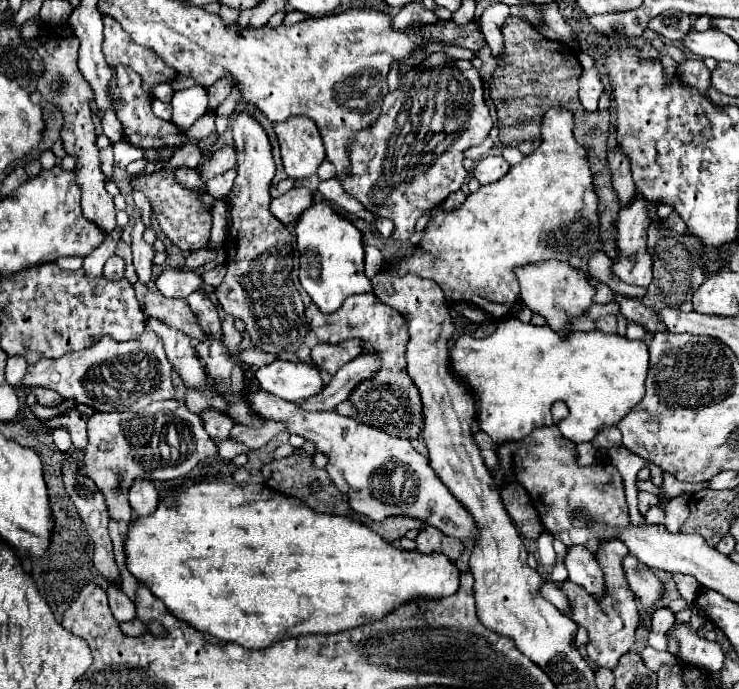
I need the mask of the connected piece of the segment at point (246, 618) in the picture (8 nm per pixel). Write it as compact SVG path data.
M199 483L189 487L187 491L179 493L167 493L161 495L159 507L153 515L145 519L137 519L133 527L127 531L127 541L125 541L125 553L127 553L127 569L131 575L139 581L145 581L153 595L163 599L167 609L173 615L179 615L179 619L189 621L189 625L197 627L203 633L209 633L221 641L233 641L239 643L245 649L267 649L281 639L291 639L291 637L301 637L301 635L331 635L331 633L343 633L347 629L355 629L359 625L367 625L373 621L381 621L395 609L403 607L407 601L413 599L445 599L451 597L459 589L459 569L455 567L453 561L449 561L443 553L419 553L419 551L403 551L381 539L375 531L371 531L367 525L361 521L349 519L349 517L339 517L339 515L327 515L327 513L315 513L303 501L281 495L279 491L269 489L263 483Z

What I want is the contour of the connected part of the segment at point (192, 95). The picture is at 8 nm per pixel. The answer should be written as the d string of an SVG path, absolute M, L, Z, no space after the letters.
M193 85L189 89L175 91L171 107L173 107L173 123L179 129L187 131L193 125L193 121L201 113L207 111L207 107L209 107L209 93L201 85Z

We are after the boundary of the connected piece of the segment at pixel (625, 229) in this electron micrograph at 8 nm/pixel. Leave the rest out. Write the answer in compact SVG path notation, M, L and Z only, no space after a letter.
M637 195L633 207L623 207L615 225L615 249L617 259L613 261L613 273L629 283L647 287L651 283L651 255L647 253L647 227L649 217L645 199Z

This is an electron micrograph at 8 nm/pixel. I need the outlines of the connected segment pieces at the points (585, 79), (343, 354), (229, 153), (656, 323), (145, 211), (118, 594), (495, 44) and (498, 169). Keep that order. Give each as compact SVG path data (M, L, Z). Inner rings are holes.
M595 67L589 71L583 71L579 79L579 97L581 97L583 109L595 113L601 93L603 93L603 81L599 77L599 71Z
M347 339L345 343L337 345L317 343L315 347L311 347L313 365L317 365L317 369L321 371L327 371L329 375L335 375L339 367L355 359L359 353L361 353L361 343L357 343L357 339Z
M223 145L217 151L213 151L209 159L203 161L199 171L201 171L201 175L205 175L205 181L207 181L213 175L225 173L225 171L229 171L233 167L237 167L237 151L235 151L233 145Z
M617 295L617 303L619 303L621 313L629 321L635 321L635 323L647 327L651 333L665 333L667 331L665 323L661 323L661 319L657 317L657 313L653 309L645 307L639 299L629 299L629 297L619 297Z
M133 191L133 199L135 199L137 209L139 209L141 215L143 215L143 223L145 223L145 227L149 227L151 225L151 215L153 215L149 199L147 199L141 191Z
M109 583L107 597L109 597L109 605L111 605L111 611L113 611L117 621L131 621L131 619L135 619L135 603L123 593L121 585Z
M495 1L495 3L489 3L485 7L485 11L477 17L477 23L481 25L481 31L487 39L487 45L491 47L491 53L493 53L493 59L497 61L499 67L505 67L507 61L505 57L501 57L503 53L503 33L501 33L501 25L505 23L509 15L509 5L501 3L501 1Z
M493 155L493 157L483 157L481 161L477 161L473 169L473 177L481 185L489 185L489 183L499 181L507 171L509 171L509 163L501 159L499 155Z

